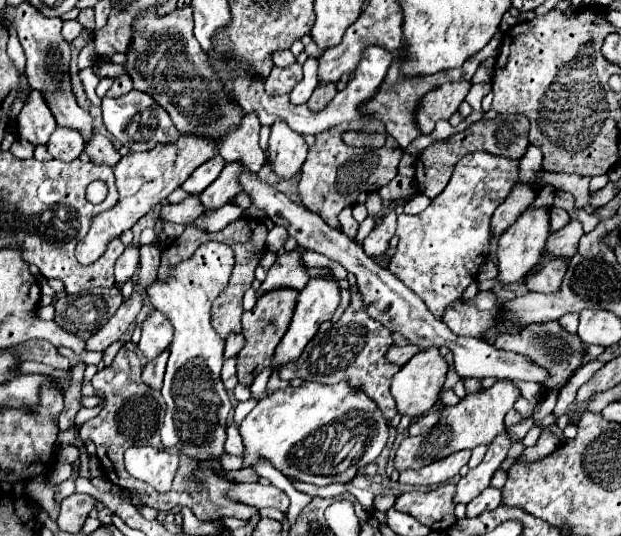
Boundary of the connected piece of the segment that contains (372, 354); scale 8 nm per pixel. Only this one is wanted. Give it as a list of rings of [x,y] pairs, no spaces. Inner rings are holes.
[[[353,289],[351,305],[343,313],[343,317],[337,323],[333,323],[333,327],[327,329],[325,333],[317,333],[309,341],[309,345],[305,345],[305,353],[301,353],[297,361],[289,361],[289,365],[285,365],[285,369],[281,369],[279,375],[285,381],[299,377],[303,381],[317,383],[337,383],[341,379],[349,379],[355,387],[365,389],[365,393],[377,401],[379,409],[385,413],[387,419],[393,419],[397,407],[389,387],[393,375],[399,371],[399,365],[391,365],[385,359],[385,351],[391,343],[393,343],[391,331],[385,329],[379,321],[367,317],[361,295],[357,293],[357,289]],[[347,359],[351,359],[351,363],[347,363]]]

